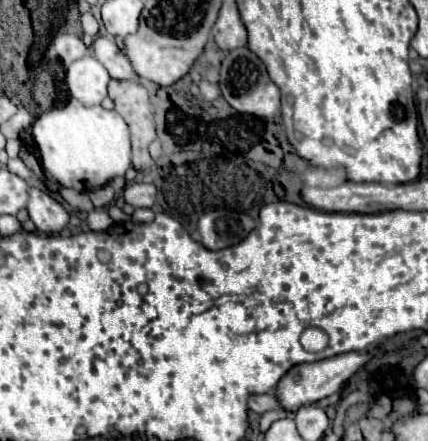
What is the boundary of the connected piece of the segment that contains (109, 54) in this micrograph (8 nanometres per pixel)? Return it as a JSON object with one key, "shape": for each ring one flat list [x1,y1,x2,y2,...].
{"shape":[[96,37,96,41,92,43,92,53,108,69,110,77,134,79,134,71,132,71,132,65,128,63,128,57,122,53,122,49,112,39]]}

